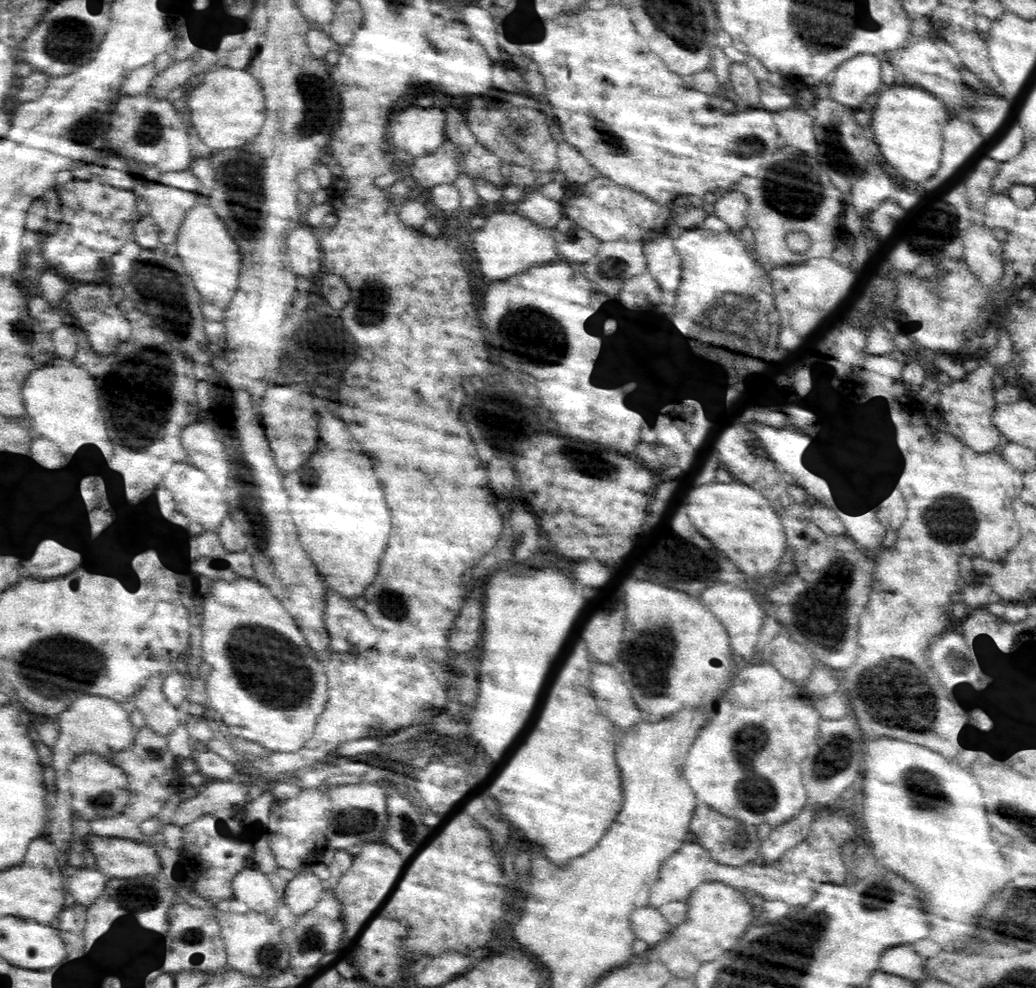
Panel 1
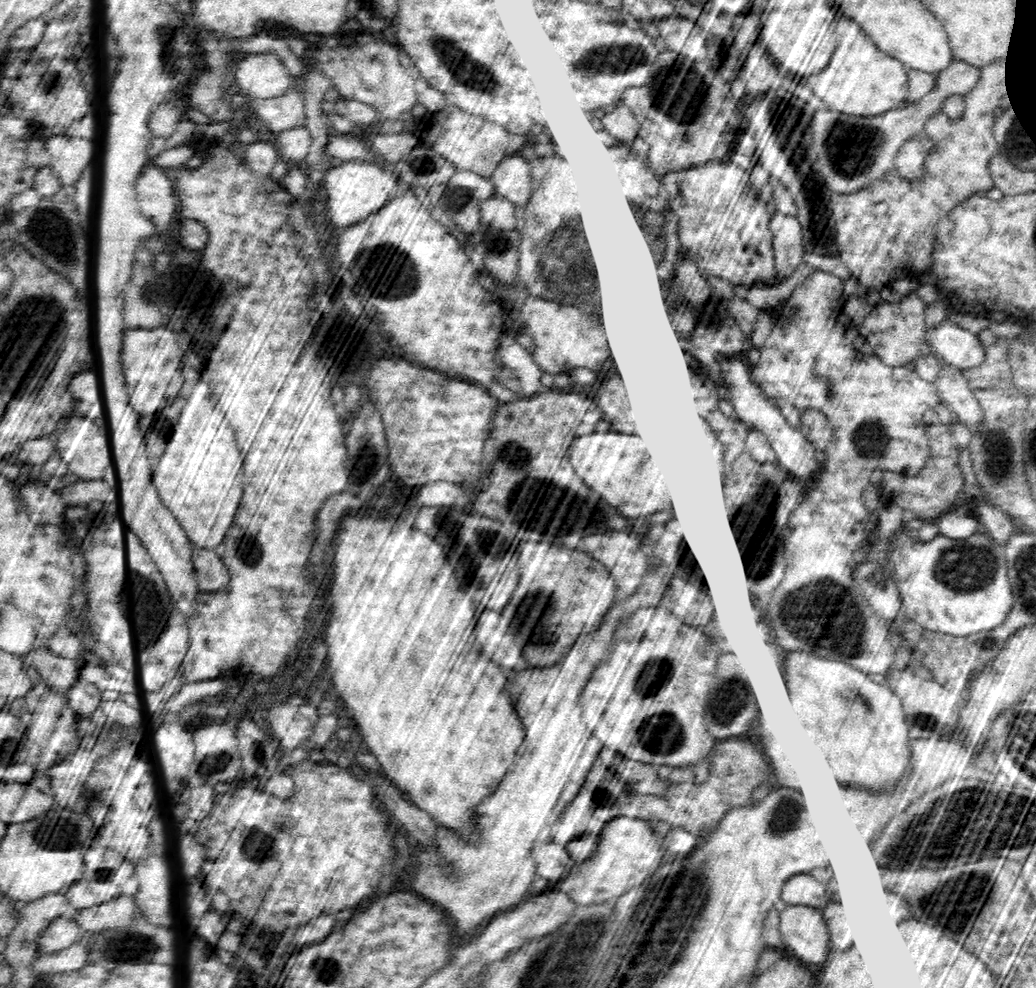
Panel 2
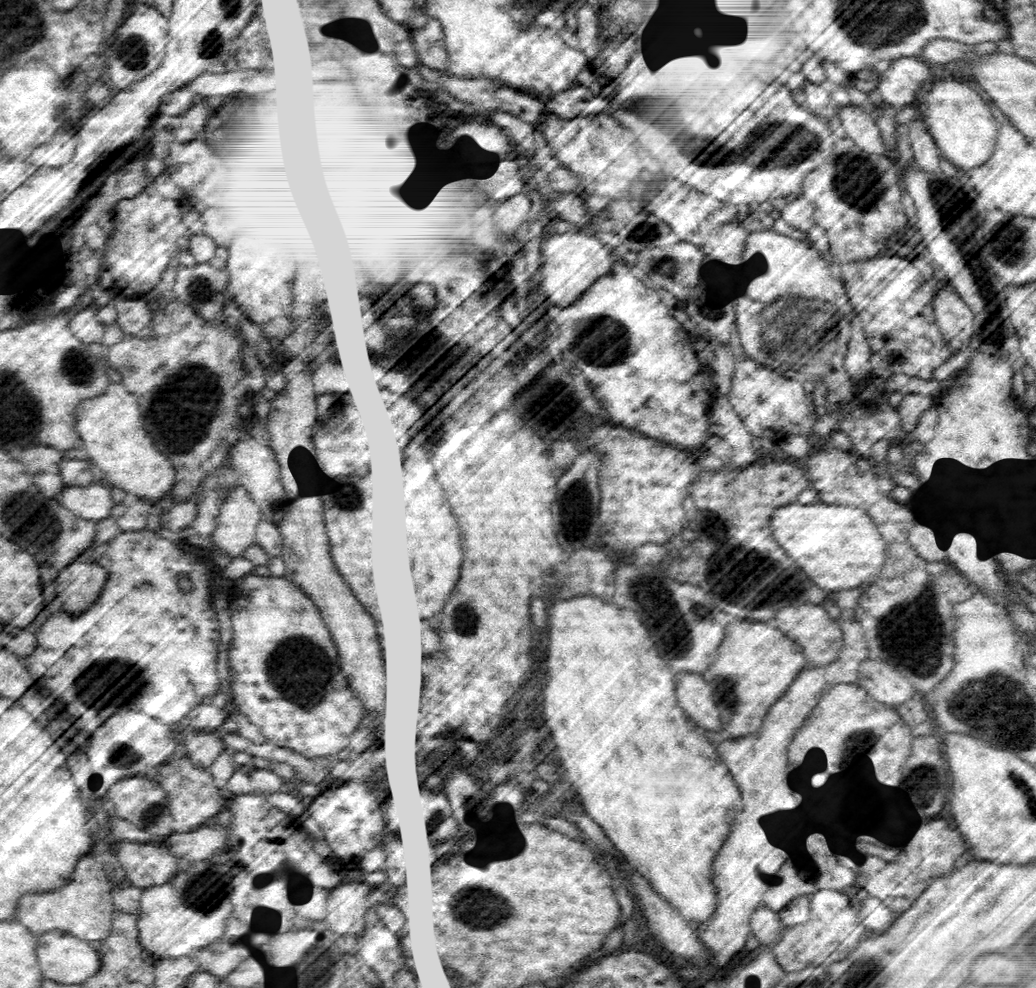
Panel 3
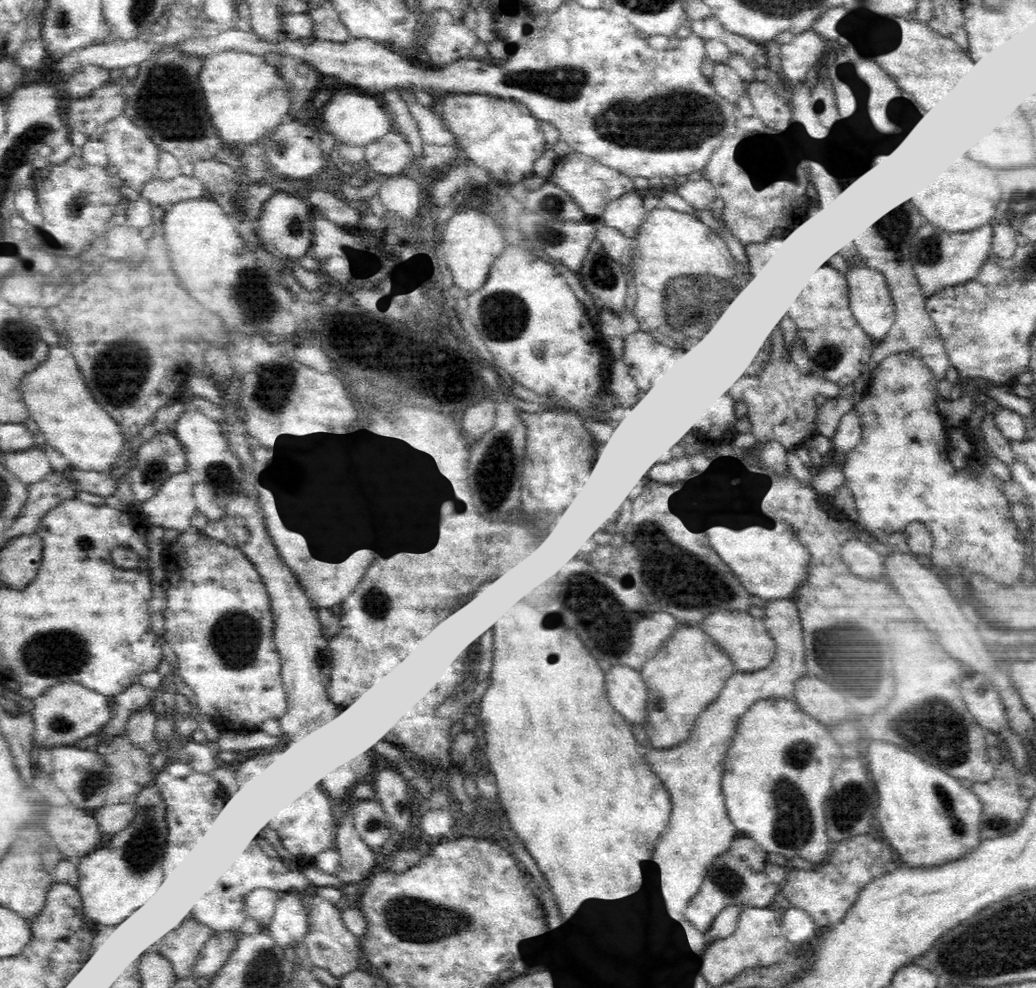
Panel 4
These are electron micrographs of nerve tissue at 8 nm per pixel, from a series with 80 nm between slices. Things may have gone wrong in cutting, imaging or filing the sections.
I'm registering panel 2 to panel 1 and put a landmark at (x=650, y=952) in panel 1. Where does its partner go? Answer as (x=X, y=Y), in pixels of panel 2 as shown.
(x=552, y=893)

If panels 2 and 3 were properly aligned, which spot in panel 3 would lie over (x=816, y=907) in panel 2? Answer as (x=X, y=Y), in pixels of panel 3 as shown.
(x=1011, y=986)

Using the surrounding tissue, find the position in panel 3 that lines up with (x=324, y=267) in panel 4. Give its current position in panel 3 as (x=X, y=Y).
(x=417, y=291)

